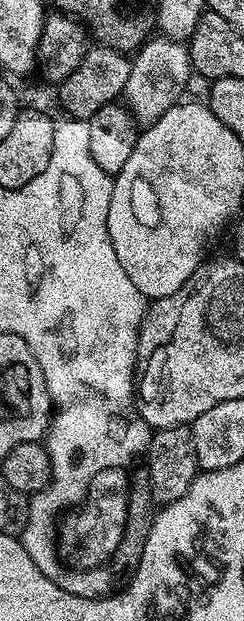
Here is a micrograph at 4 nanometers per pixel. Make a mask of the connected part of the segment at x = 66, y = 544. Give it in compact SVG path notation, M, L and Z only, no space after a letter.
M117 464L103 468L103 472L96 474L87 488L89 502L80 503L82 506L77 514L77 522L85 526L89 534L80 534L75 527L69 526L65 530L65 535L60 535L59 554L70 567L79 570L104 567L112 559L115 548L119 548L119 536L123 536L123 524L127 524L129 495L129 474L121 471L121 468Z

